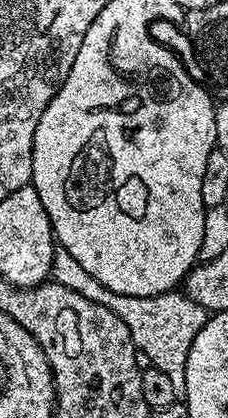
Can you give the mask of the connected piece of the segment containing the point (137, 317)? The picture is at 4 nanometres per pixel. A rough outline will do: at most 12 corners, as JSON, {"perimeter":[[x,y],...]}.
{"perimeter":[[67,249],[52,282],[111,309],[131,341],[185,394],[187,353],[207,312],[176,290],[127,297]]}

